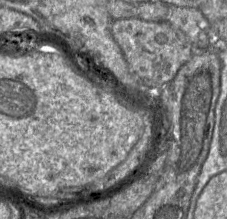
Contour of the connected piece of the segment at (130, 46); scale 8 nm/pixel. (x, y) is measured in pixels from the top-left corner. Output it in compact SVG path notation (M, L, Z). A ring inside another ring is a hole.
M138 17L121 18L112 21L110 30L131 71L141 79L145 87L157 90L175 77L195 51L186 35L167 21L149 22Z

